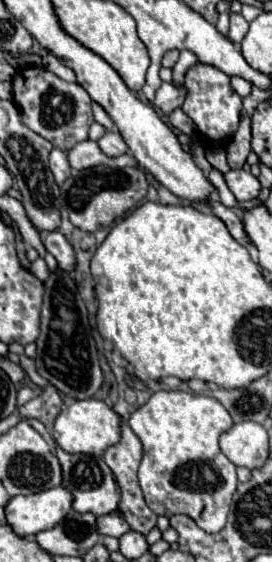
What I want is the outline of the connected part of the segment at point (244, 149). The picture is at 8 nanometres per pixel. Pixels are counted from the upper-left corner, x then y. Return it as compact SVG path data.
M242 114L240 116L240 126L226 150L226 158L228 158L228 166L230 168L242 168L248 154L250 154L250 116L248 114Z

